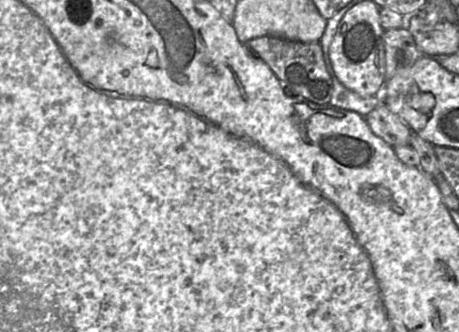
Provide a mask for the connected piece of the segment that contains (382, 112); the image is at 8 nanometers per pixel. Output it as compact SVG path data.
M380 103L365 116L371 131L392 148L410 145L411 129L401 118Z

